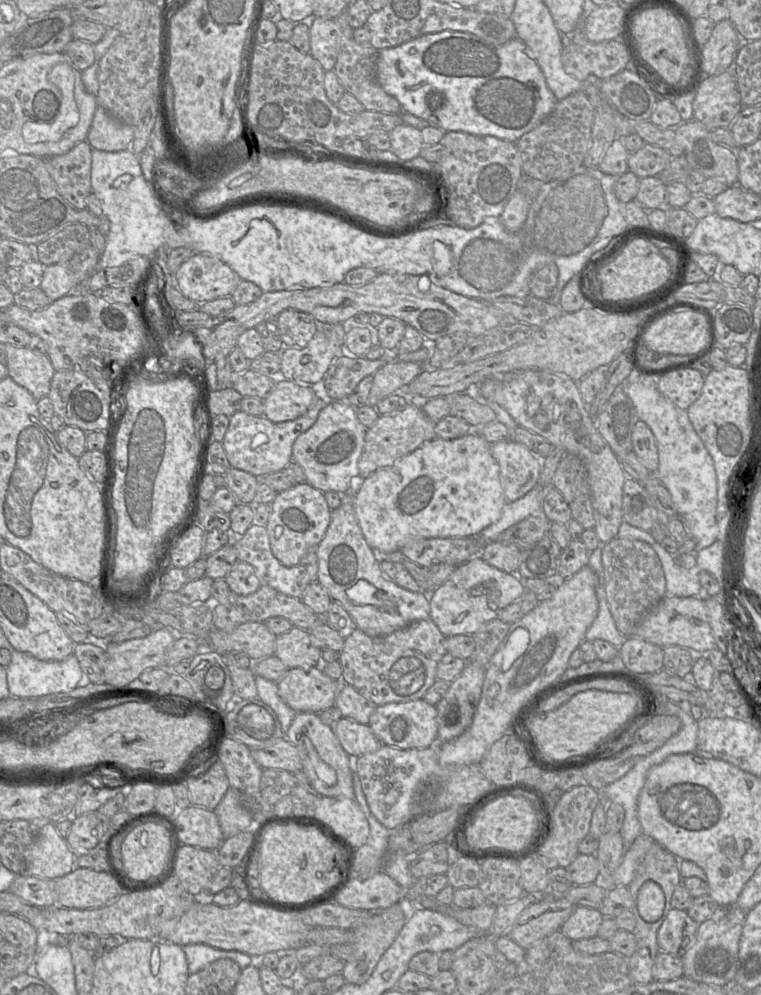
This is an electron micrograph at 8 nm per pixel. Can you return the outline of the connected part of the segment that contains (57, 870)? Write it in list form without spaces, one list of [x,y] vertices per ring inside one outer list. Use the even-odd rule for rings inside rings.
[[[52,822],[38,823],[36,838],[26,850],[26,867],[22,874],[39,878],[56,879],[79,868],[77,858],[72,853],[66,839],[61,837]]]

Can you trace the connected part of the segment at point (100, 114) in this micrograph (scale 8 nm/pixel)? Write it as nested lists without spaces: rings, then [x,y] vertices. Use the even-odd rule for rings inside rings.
[[[97,106],[87,141],[92,148],[107,152],[129,149],[134,140],[134,128]]]

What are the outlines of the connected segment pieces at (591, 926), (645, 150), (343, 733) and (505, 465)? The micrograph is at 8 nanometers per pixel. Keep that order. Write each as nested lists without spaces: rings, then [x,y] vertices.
[[[577,906],[559,931],[570,940],[592,938],[604,920],[599,909]]]
[[[645,143],[642,148],[630,153],[628,171],[640,179],[658,176],[668,166],[672,157],[667,150]]]
[[[342,717],[331,727],[344,751],[353,759],[374,753],[382,747],[369,725]]]
[[[516,441],[497,442],[491,453],[500,469],[500,481],[507,502],[526,495],[539,481],[542,460],[526,445]]]

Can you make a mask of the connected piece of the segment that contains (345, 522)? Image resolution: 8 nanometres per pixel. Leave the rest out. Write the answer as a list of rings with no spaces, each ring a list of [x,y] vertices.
[[[342,495],[341,505],[332,511],[330,525],[322,541],[317,546],[318,576],[317,581],[328,591],[332,601],[340,603],[356,627],[370,637],[389,635],[409,624],[430,618],[430,601],[423,592],[413,592],[398,586],[394,581],[387,579],[380,568],[381,554],[368,545],[356,519],[353,506],[353,497]]]

